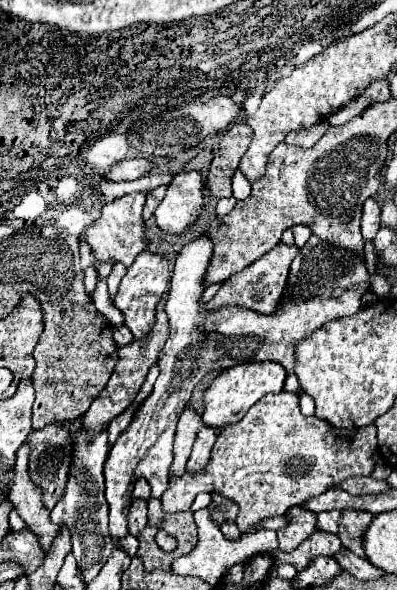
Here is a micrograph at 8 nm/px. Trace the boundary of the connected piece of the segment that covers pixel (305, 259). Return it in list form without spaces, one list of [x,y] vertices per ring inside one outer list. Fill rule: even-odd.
[[[204,236],[184,246],[176,260],[170,282],[166,312],[170,318],[170,336],[158,356],[160,376],[152,394],[136,410],[128,428],[118,436],[104,466],[106,502],[110,510],[110,534],[118,540],[128,534],[128,506],[134,480],[144,476],[152,494],[166,490],[166,474],[172,464],[172,442],[178,416],[190,400],[194,386],[210,370],[226,370],[246,362],[278,362],[288,374],[294,374],[294,350],[300,338],[306,338],[316,328],[334,320],[334,316],[352,316],[362,306],[362,296],[372,290],[364,254],[332,252],[324,240],[310,236],[292,260],[288,288],[274,314],[262,316],[238,306],[226,306],[218,312],[208,312],[198,300],[204,288],[204,270],[212,258],[212,242]],[[320,250],[320,252],[318,252]],[[190,270],[190,274],[186,274]]]

